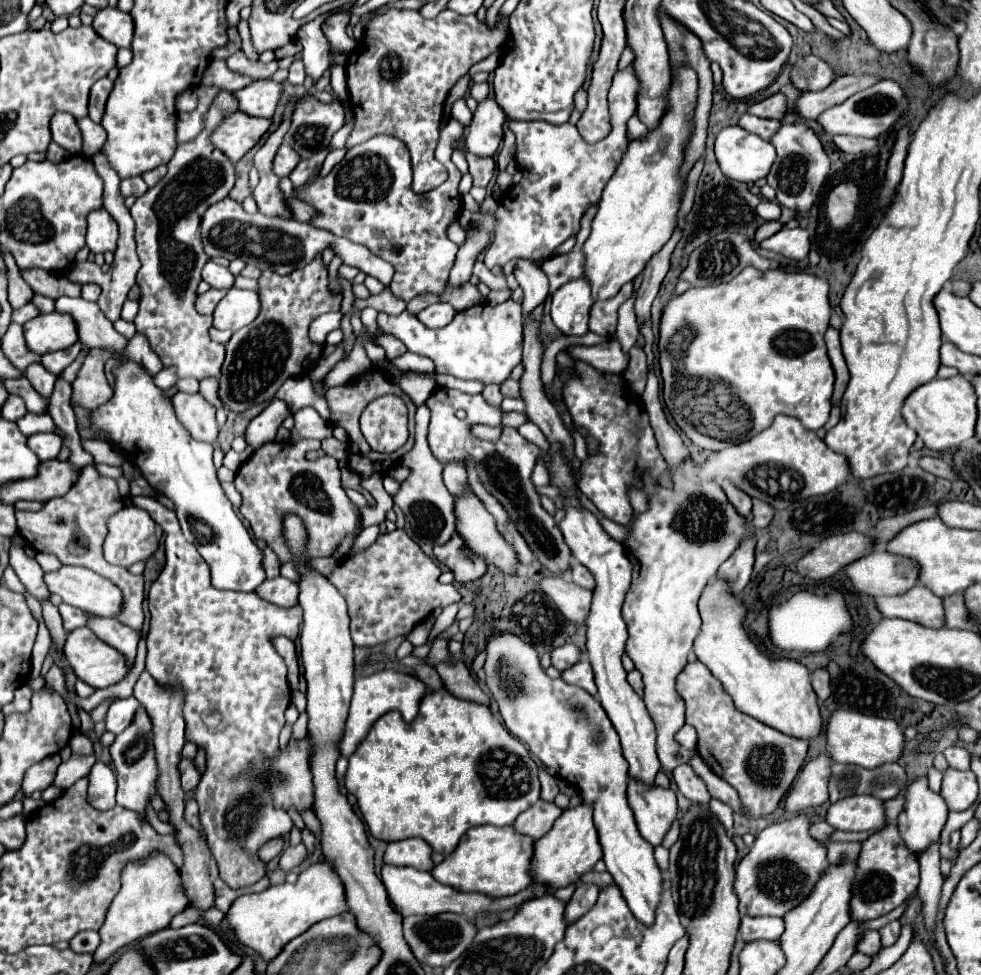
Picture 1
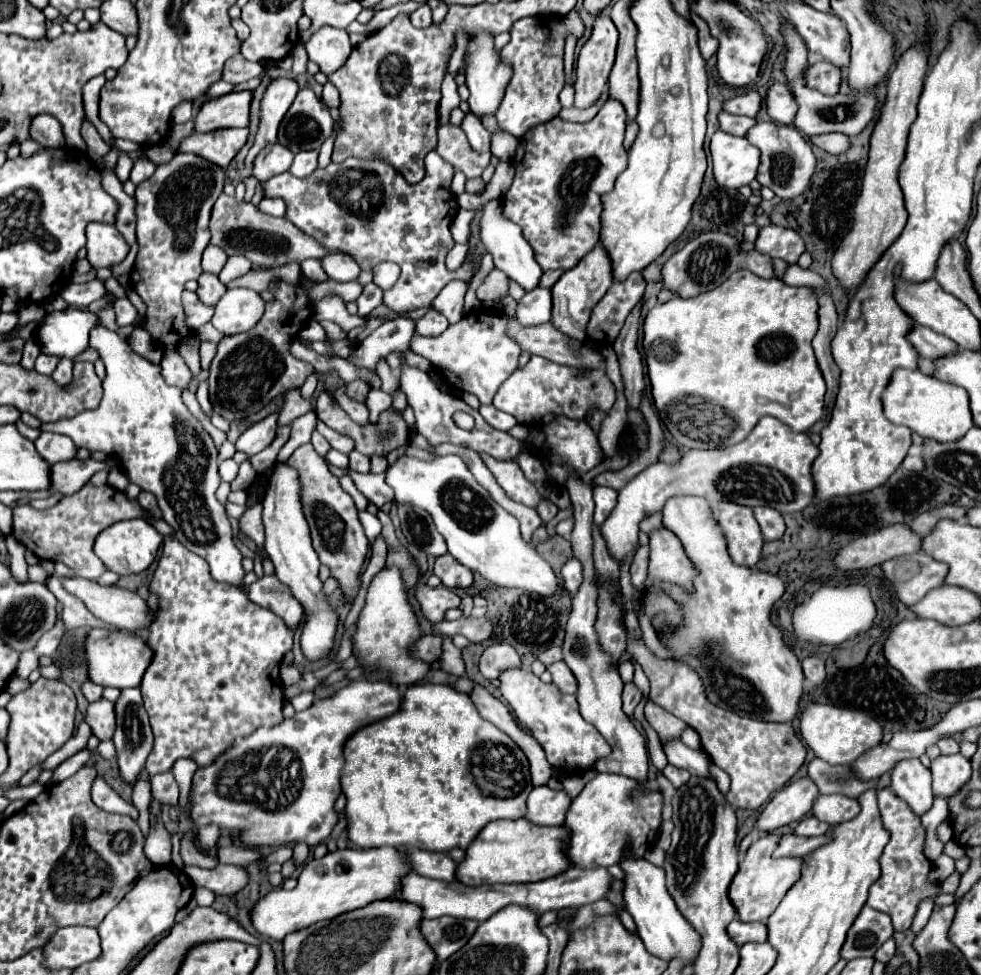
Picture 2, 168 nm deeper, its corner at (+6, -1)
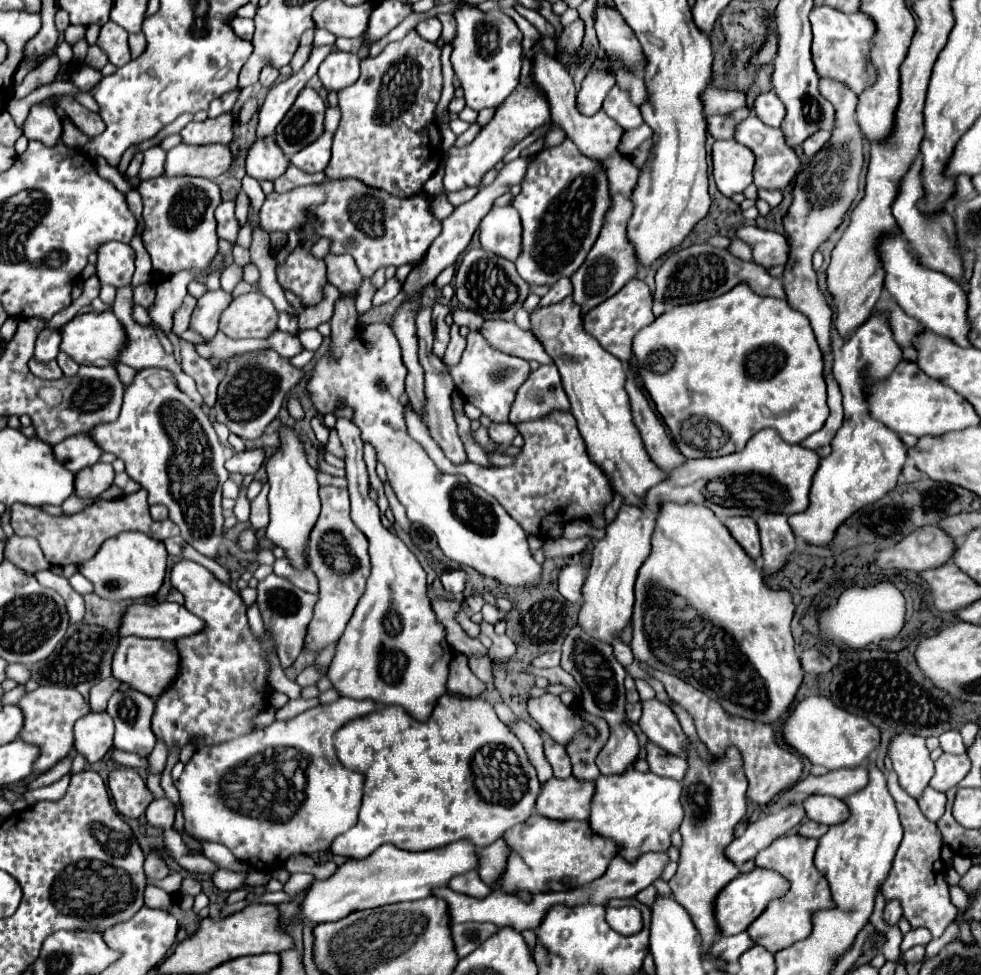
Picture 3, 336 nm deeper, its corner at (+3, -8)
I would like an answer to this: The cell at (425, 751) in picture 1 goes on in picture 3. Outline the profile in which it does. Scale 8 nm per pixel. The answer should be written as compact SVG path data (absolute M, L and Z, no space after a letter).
M444 694L430 720L426 722L416 722L414 718L410 718L404 708L400 706L386 706L382 710L376 710L368 716L360 716L348 724L344 724L336 736L334 736L334 748L336 748L336 756L340 760L342 766L354 770L354 772L360 772L366 780L364 780L364 798L362 798L362 808L360 808L360 816L358 816L358 824L352 826L348 832L340 834L330 850L338 856L346 856L346 858L356 858L356 860L362 860L366 856L370 856L378 846L382 844L392 844L400 850L408 850L408 852L424 852L424 850L432 850L432 848L440 848L440 846L446 846L450 842L456 842L460 838L470 838L474 846L482 848L482 846L488 846L492 844L494 840L498 840L508 828L512 828L514 824L520 824L524 822L530 814L532 814L532 808L536 804L536 798L540 794L540 780L536 776L536 770L532 768L530 760L528 760L528 754L524 752L524 746L520 744L520 740L516 740L516 736L512 736L512 732L508 730L508 726L504 722L500 722L500 718L496 716L494 708L490 702L482 700L482 698L464 698L464 696L458 696L458 694Z

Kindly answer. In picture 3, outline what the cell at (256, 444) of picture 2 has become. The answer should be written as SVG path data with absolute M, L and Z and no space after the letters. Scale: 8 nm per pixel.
M246 450L242 454L234 454L228 462L226 462L226 470L230 474L256 474L258 468L264 462L264 450Z

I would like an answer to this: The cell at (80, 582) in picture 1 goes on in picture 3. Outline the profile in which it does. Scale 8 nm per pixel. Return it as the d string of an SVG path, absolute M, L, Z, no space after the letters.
M162 602L154 606L132 604L122 618L120 636L160 638L174 642L200 632L200 628L204 626L204 620L200 620L176 602Z

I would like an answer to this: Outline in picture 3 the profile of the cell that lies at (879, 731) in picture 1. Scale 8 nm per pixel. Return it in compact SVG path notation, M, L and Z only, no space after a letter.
M808 696L800 700L790 716L784 720L782 736L788 746L806 756L812 764L820 764L830 770L860 766L880 742L878 728L874 728L862 716L844 712L824 696Z

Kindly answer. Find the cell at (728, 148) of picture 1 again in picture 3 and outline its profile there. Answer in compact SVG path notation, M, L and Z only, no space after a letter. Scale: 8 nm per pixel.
M716 140L712 146L712 176L724 196L744 192L752 182L754 154L736 140Z

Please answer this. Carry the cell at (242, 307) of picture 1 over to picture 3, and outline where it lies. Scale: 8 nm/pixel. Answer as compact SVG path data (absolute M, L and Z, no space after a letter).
M252 290L230 302L222 312L220 330L230 338L268 338L278 330L278 312L264 294Z

